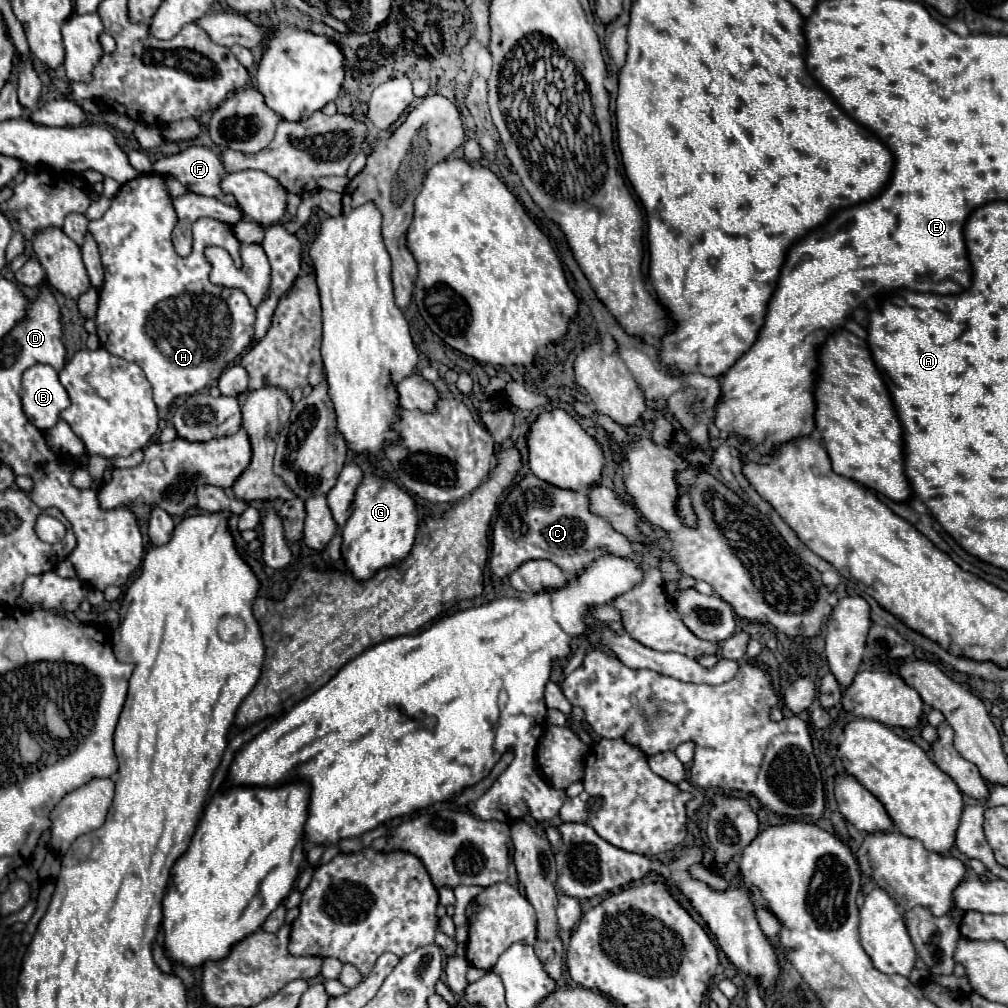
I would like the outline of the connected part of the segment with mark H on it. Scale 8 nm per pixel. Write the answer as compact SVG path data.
M157 173L131 179L121 185L107 213L99 221L89 221L89 231L99 245L105 269L105 283L99 293L99 307L95 315L101 347L125 361L137 363L145 371L153 387L153 401L159 409L169 409L175 397L193 395L217 381L225 367L231 365L249 345L255 323L255 309L241 289L221 287L209 281L211 265L203 255L207 245L219 245L229 251L235 267L241 267L239 241L233 227L209 217L197 219L193 223L193 251L187 259L179 257L171 245L171 231L177 225L177 213L173 211L165 183L167 177Z

